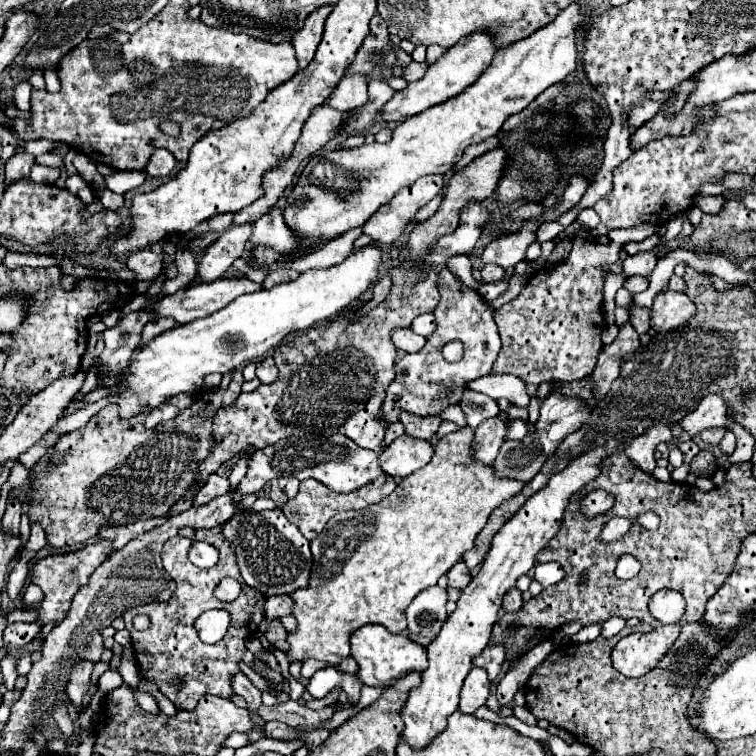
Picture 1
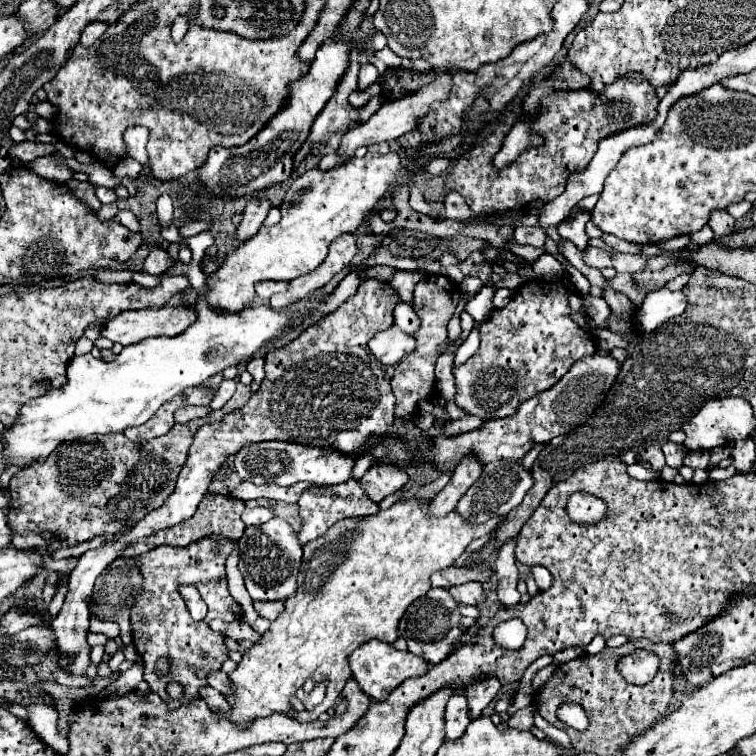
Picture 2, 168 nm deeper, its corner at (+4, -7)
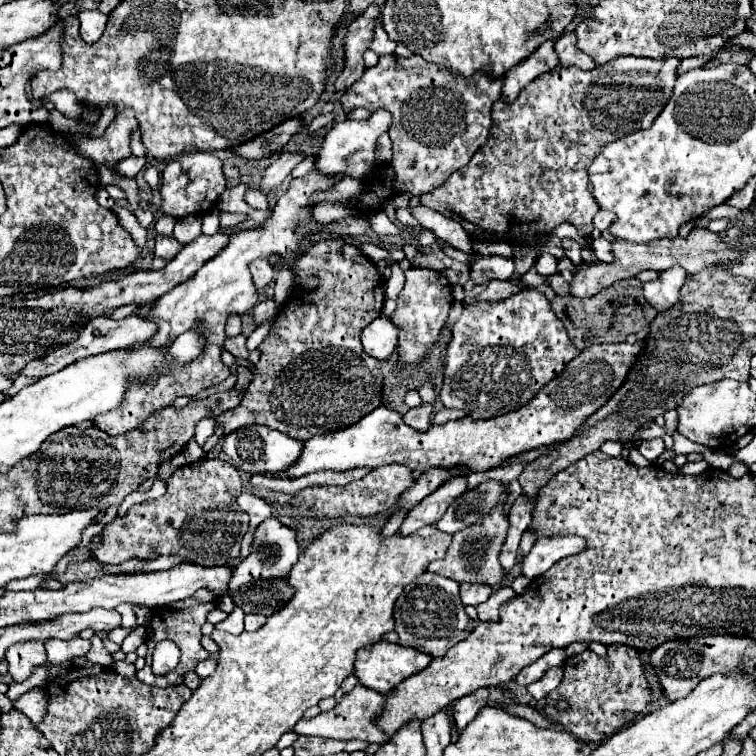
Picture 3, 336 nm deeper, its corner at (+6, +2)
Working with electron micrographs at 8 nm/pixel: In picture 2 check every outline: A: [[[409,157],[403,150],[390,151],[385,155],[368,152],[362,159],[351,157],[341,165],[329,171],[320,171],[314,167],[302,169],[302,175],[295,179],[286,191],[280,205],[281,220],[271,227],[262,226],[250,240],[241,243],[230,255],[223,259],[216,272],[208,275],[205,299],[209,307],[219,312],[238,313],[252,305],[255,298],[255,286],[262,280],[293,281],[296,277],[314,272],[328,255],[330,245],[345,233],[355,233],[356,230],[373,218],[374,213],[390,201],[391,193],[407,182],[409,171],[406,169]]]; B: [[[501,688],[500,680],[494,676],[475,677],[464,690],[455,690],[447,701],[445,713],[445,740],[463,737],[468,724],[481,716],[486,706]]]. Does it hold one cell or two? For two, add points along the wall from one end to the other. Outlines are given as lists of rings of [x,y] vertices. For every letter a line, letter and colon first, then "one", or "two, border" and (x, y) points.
A: one
B: two, border (462, 690), (465, 692), (466, 707), (471, 719)

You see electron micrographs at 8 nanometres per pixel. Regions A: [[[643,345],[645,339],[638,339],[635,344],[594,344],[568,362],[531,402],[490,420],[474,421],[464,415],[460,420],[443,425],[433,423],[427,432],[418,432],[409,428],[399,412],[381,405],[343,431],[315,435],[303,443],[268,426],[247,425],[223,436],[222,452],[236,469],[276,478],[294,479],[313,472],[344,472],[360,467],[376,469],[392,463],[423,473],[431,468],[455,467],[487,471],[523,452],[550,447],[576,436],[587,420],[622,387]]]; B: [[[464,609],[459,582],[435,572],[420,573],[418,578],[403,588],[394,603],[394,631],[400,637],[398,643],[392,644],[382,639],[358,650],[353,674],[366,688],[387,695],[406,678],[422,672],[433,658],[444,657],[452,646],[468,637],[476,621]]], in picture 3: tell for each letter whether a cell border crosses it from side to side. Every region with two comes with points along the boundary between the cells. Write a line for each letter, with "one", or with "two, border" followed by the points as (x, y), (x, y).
A: two, border (303, 443), (298, 458), (290, 466), (278, 471), (274, 475)
B: two, border (396, 643), (419, 649), (432, 658)

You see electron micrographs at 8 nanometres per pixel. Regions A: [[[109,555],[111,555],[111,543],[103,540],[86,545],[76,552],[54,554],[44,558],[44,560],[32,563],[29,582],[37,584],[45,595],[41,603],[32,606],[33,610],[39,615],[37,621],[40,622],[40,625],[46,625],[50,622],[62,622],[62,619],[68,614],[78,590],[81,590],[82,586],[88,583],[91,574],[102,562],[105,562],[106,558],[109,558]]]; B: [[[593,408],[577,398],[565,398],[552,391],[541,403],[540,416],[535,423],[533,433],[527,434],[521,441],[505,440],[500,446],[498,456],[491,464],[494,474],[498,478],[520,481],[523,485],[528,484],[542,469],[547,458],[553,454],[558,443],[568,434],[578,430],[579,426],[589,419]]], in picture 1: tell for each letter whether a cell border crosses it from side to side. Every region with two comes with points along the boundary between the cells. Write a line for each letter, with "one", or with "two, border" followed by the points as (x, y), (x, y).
A: one
B: one

